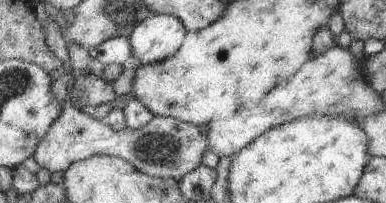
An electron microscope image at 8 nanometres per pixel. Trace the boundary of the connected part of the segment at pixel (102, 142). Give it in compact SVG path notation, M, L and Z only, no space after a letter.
M71 100L65 102L62 114L52 124L46 138L38 144L34 160L48 172L67 171L75 162L98 155L120 156L150 177L179 180L200 166L202 154L209 150L206 125L195 125L172 117L154 116L139 129L116 130L105 120L92 118L76 107Z

